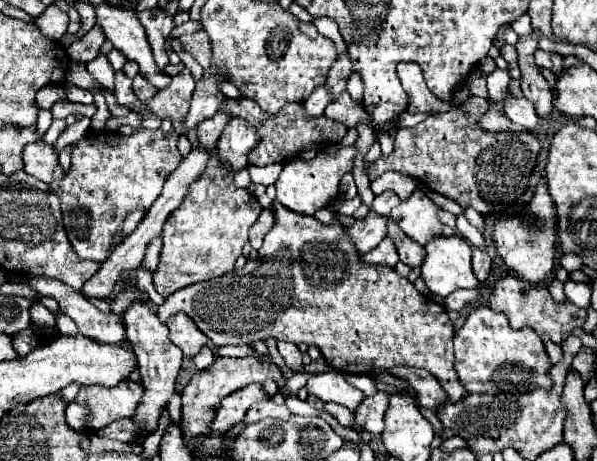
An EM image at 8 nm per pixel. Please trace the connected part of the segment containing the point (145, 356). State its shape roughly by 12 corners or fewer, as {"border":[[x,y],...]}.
{"border":[[134,300],[122,314],[144,396],[132,420],[158,430],[182,352],[156,312]]}

